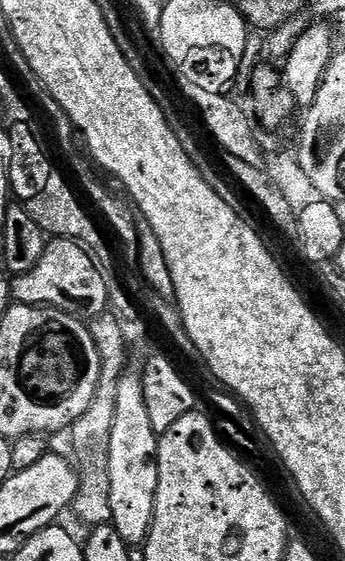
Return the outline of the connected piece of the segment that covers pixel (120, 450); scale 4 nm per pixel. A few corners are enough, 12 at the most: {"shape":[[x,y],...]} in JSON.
{"shape":[[143,376],[117,383],[109,443],[110,526],[148,540],[158,433]]}

